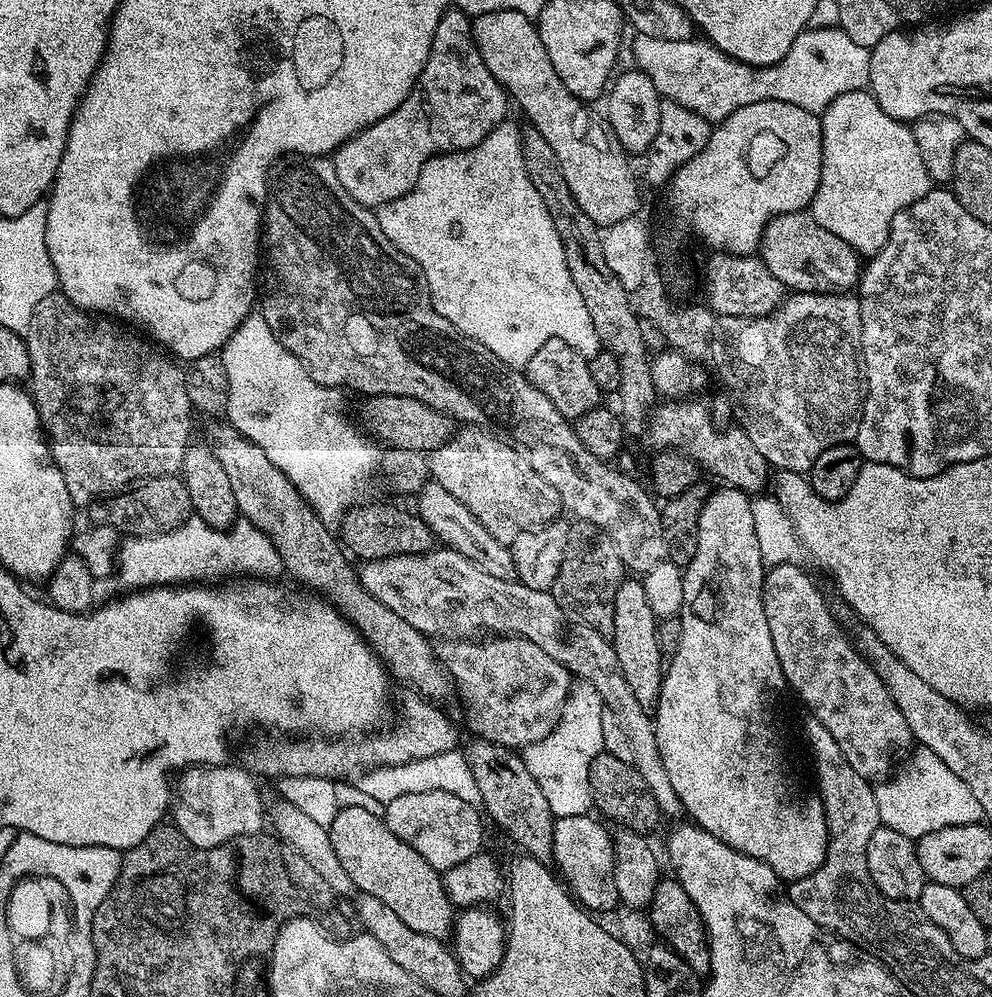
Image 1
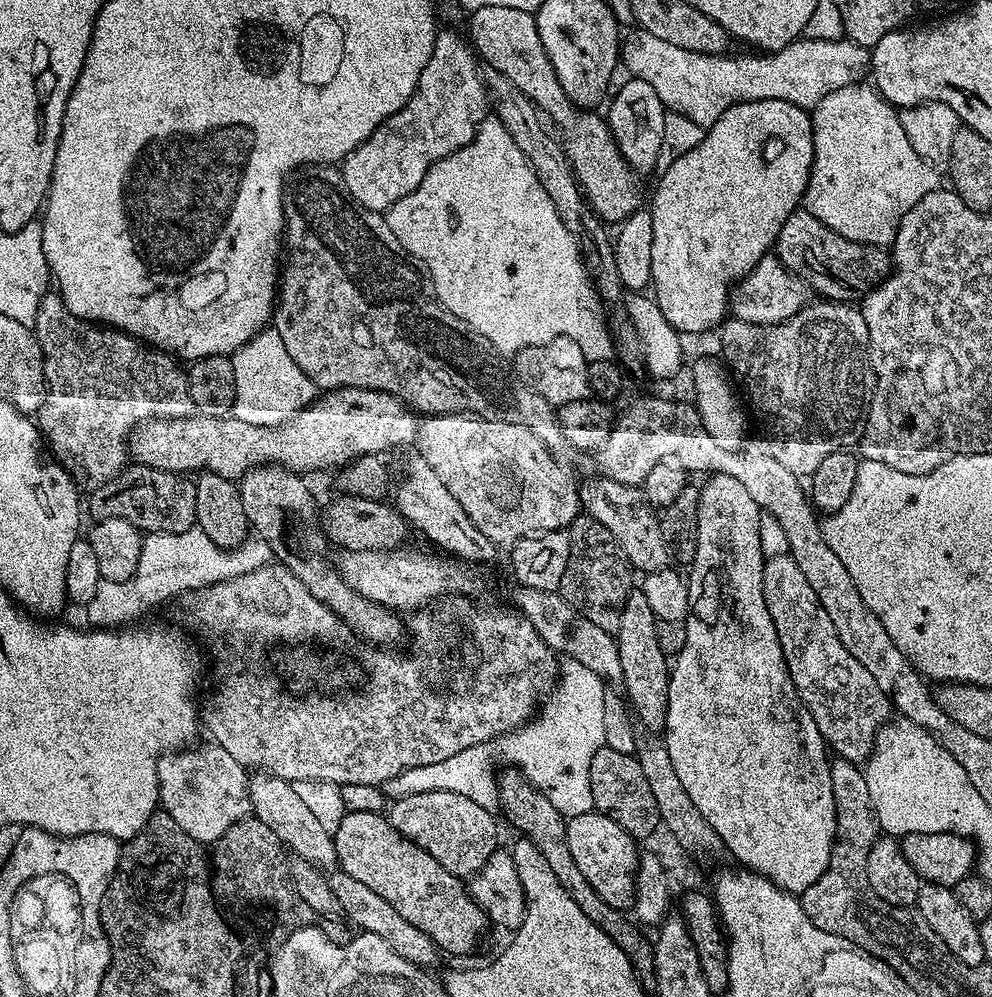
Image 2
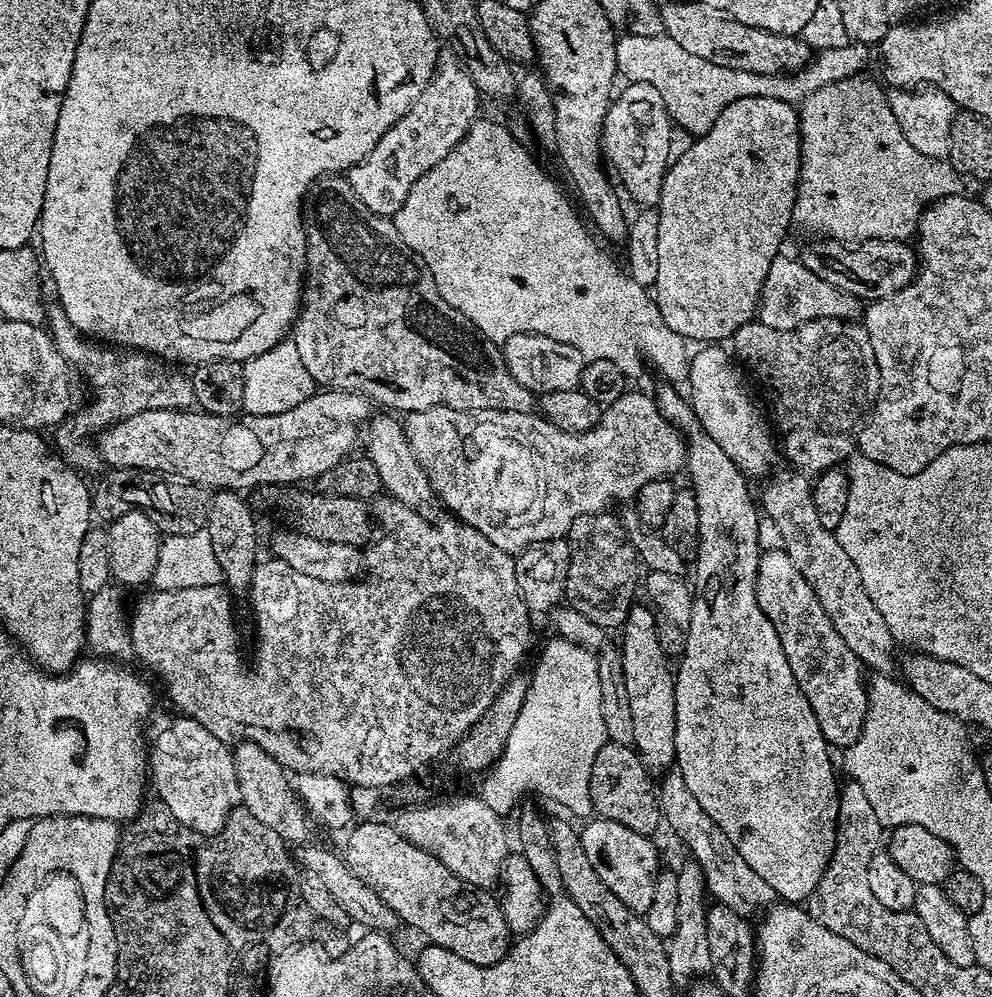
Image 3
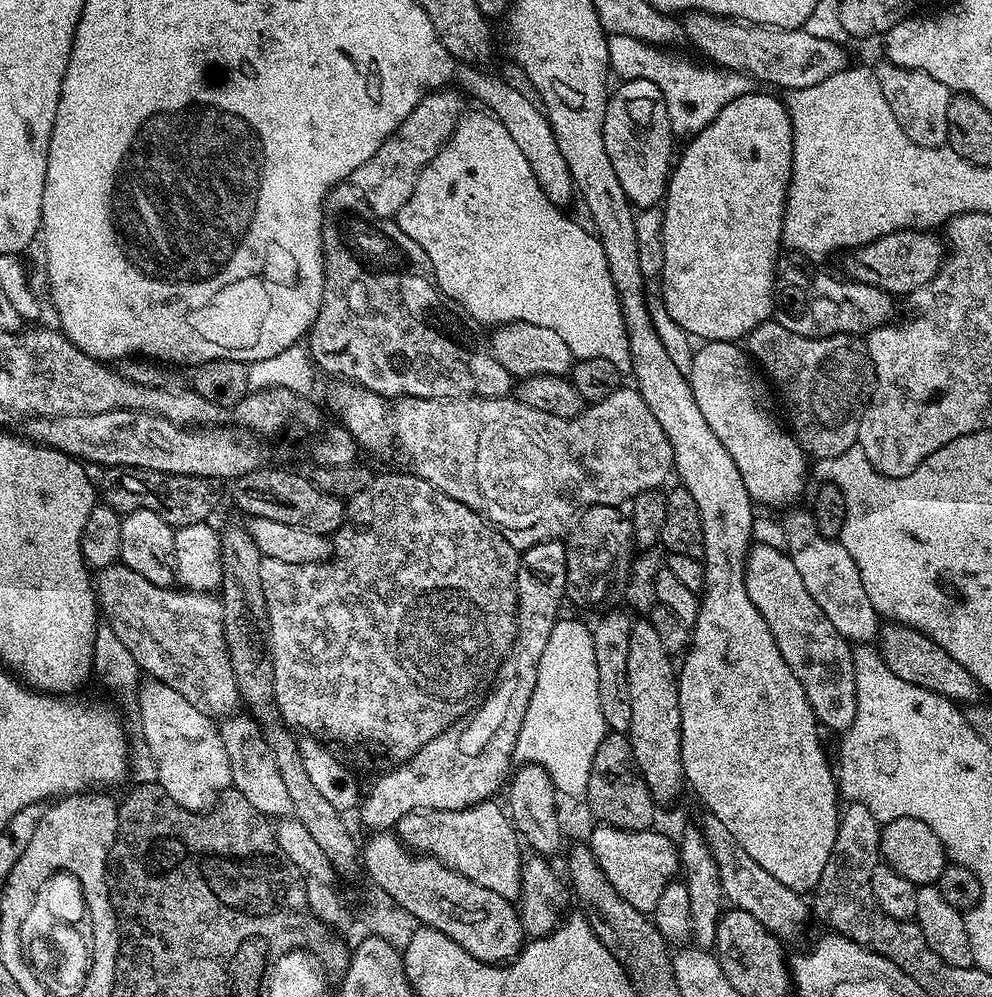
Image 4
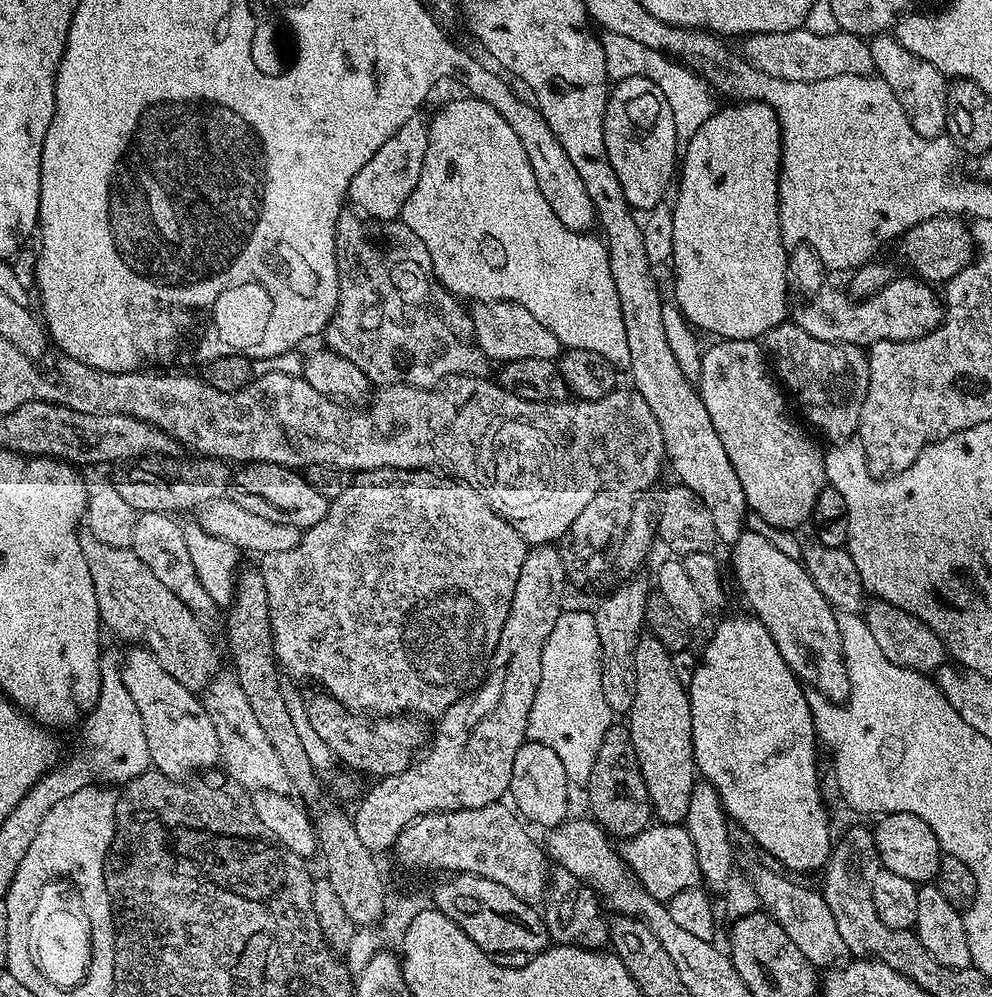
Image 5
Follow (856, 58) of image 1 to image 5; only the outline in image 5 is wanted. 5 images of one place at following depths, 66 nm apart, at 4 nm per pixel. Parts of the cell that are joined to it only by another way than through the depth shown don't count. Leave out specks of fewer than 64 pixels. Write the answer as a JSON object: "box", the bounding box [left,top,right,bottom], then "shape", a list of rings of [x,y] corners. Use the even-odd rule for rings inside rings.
{"box":[599,31,717,146],"shape":[[[601,31],[599,33],[602,54],[606,58],[606,74],[609,81],[625,80],[641,76],[650,78],[662,94],[670,102],[670,114],[674,114],[674,134],[677,145],[683,146],[698,134],[702,127],[702,122],[710,118],[716,111],[717,101],[712,101],[714,97],[713,89],[709,88],[708,81],[697,76],[691,68],[685,67],[678,60],[673,60],[671,56],[666,56],[658,50],[650,50],[650,46],[642,46],[642,42],[634,42],[634,38],[626,38],[626,34],[614,34],[613,32]]]}

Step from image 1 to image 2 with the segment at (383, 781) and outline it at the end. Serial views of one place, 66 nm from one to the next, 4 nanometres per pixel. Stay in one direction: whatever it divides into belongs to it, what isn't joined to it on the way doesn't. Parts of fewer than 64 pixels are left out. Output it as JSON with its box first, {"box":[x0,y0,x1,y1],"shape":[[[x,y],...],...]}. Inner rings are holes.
{"box":[382,744,498,813],"shape":[[[475,744],[454,758],[445,758],[442,762],[433,762],[431,766],[414,766],[414,770],[402,770],[398,778],[390,778],[382,786],[382,792],[392,800],[401,800],[410,794],[426,794],[427,792],[449,792],[462,794],[462,798],[470,798],[470,802],[478,802],[482,810],[495,813],[498,808],[498,776],[492,773],[492,752],[488,744]]]}

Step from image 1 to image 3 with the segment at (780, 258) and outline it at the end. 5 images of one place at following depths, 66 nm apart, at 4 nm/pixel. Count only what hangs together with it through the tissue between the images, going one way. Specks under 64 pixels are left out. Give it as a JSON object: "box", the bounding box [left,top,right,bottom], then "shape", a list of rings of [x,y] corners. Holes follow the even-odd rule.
{"box":[798,238,918,302],"shape":[[[812,238],[804,248],[804,253],[799,253],[798,259],[818,278],[830,282],[830,286],[838,286],[838,290],[846,290],[850,294],[859,296],[861,301],[871,302],[881,300],[883,296],[894,294],[902,290],[915,278],[918,271],[918,252],[915,247],[911,248],[911,243],[903,240],[861,240],[859,242],[849,242],[846,240],[833,240],[831,238]]]}

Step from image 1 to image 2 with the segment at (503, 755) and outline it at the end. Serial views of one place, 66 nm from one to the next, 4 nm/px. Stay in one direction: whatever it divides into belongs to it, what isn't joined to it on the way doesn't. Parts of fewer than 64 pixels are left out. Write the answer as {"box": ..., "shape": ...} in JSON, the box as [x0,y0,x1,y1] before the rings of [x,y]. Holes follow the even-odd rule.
{"box":[499,774,654,981],"shape":[[[519,774],[513,776],[513,780],[501,779],[499,781],[499,811],[501,813],[504,811],[505,818],[520,831],[519,835],[523,839],[534,842],[534,846],[538,846],[538,850],[542,850],[542,858],[546,858],[546,862],[550,862],[550,870],[554,870],[554,878],[558,878],[558,882],[562,882],[562,890],[566,890],[566,894],[570,894],[570,898],[574,898],[574,902],[578,902],[582,914],[586,914],[586,918],[590,918],[590,922],[594,922],[606,934],[610,934],[610,938],[614,938],[614,942],[618,942],[618,946],[622,946],[622,950],[630,958],[632,967],[636,969],[641,981],[651,981],[654,976],[653,945],[650,943],[649,937],[647,940],[639,932],[641,929],[631,919],[628,921],[624,917],[627,915],[621,909],[612,908],[606,902],[602,902],[602,898],[598,898],[594,886],[590,886],[590,882],[586,882],[582,870],[578,870],[578,865],[574,862],[573,855],[570,854],[570,846],[566,843],[568,826],[565,817],[561,816],[558,810],[554,810],[554,802],[550,802],[550,798],[546,798],[546,794],[538,791],[523,776]]]}

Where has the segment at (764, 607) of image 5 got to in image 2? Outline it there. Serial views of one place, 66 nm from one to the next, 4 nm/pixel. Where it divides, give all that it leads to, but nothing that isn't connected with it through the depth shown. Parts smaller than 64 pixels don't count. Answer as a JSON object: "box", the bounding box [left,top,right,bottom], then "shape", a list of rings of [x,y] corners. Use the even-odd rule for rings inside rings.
{"box":[762,554,890,762],"shape":[[[787,554],[770,556],[764,561],[762,574],[762,590],[766,598],[766,610],[770,610],[770,618],[774,622],[774,630],[778,630],[778,642],[782,646],[782,654],[786,658],[786,666],[790,670],[790,678],[798,690],[800,700],[810,710],[818,730],[822,734],[825,745],[841,760],[863,762],[872,752],[872,743],[876,740],[878,730],[890,719],[890,699],[874,682],[866,666],[858,662],[842,646],[842,638],[838,638],[838,630],[834,630],[834,622],[830,622],[830,614],[822,610],[822,602],[818,602],[818,594],[814,594],[810,582],[798,570],[798,562]]]}

